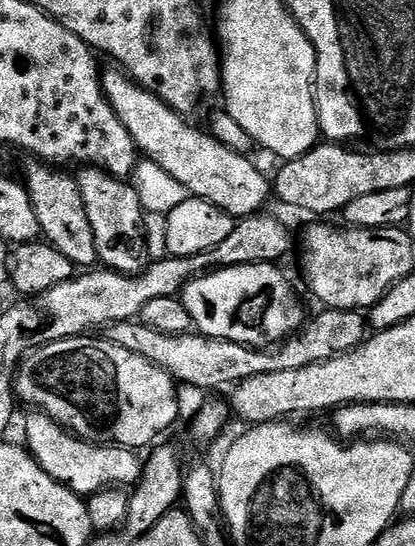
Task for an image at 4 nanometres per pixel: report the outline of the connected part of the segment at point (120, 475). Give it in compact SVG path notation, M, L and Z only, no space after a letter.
M33 410L28 413L30 416L25 420L25 440L24 443L27 445L29 449L29 453L34 456L39 462L39 466L43 466L43 470L47 470L47 474L51 474L51 478L55 478L58 480L64 488L70 488L72 492L77 493L78 496L82 498L88 498L98 492L104 492L106 490L116 489L118 486L125 486L121 484L129 484L128 486L136 485L137 481L141 478L141 469L143 467L142 461L139 459L137 461L138 453L134 451L132 448L123 448L120 446L102 446L99 444L90 444L84 440L78 440L76 436L73 435L72 432L69 431L68 428L59 427L55 421L50 419L49 416L44 416L42 412Z

